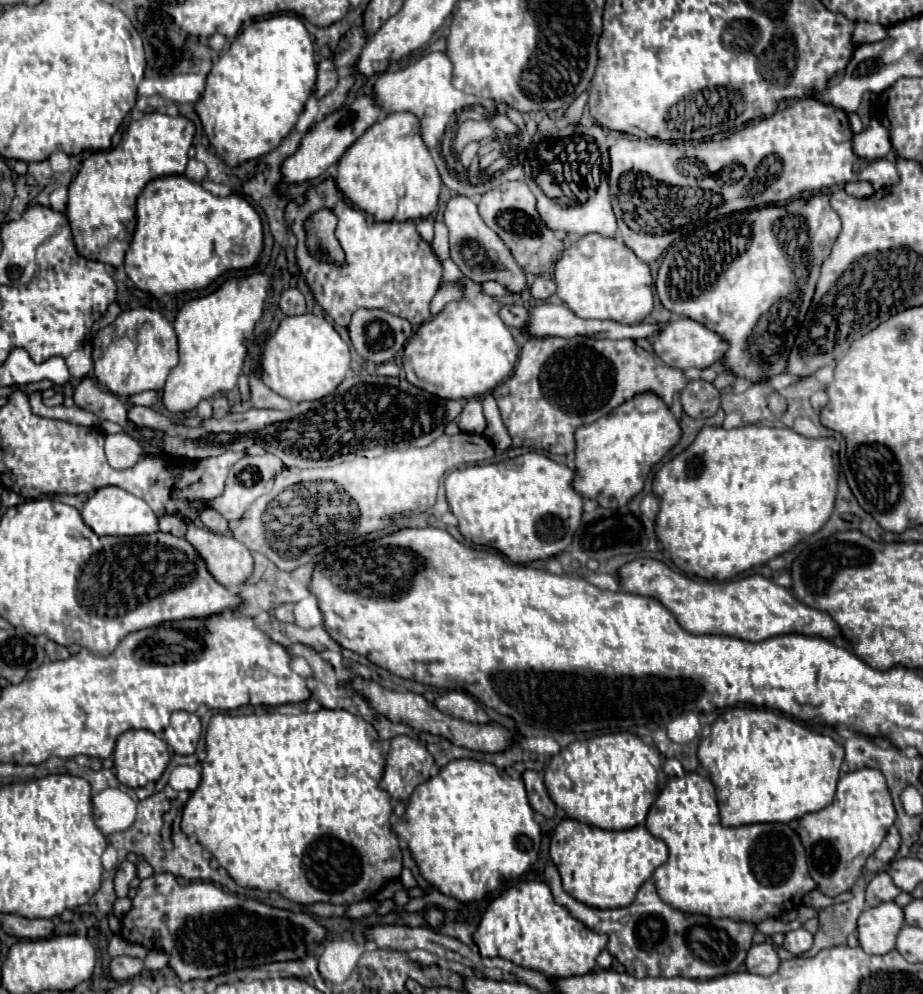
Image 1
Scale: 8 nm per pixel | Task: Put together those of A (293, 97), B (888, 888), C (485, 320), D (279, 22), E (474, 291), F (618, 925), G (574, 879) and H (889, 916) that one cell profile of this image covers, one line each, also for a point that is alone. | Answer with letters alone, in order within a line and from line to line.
A D
B
C E
F
G
H

